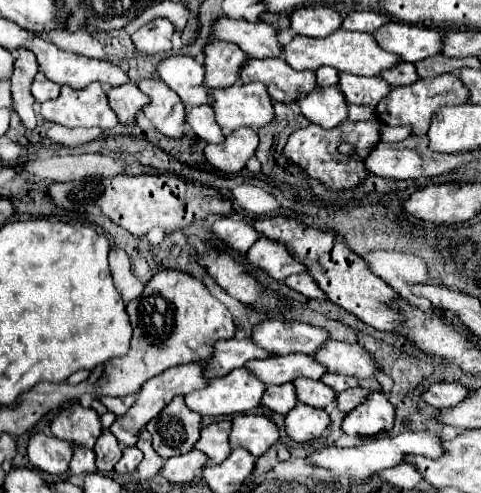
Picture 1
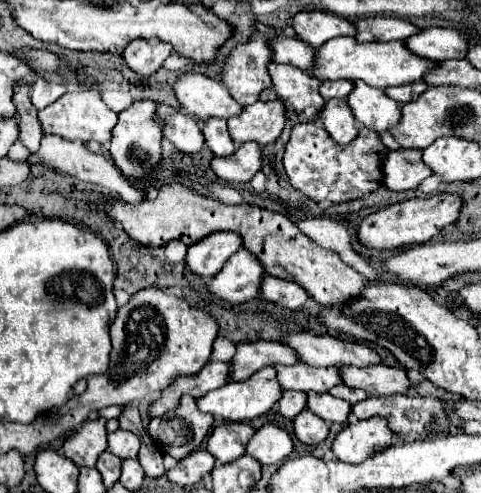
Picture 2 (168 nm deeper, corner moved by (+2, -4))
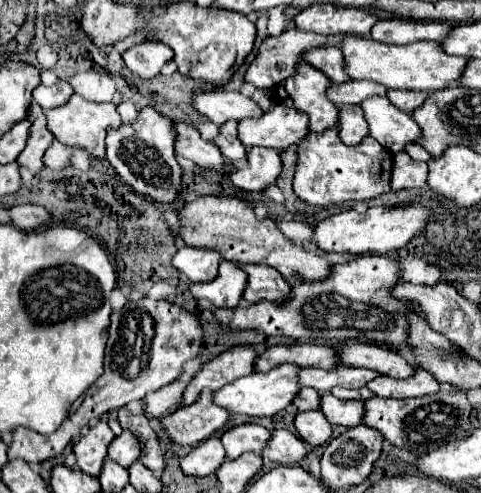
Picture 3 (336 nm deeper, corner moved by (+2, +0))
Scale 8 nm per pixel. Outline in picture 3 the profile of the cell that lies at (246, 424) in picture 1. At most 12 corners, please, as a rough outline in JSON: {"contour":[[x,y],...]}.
{"contour":[[287,429],[273,431],[263,457],[281,465],[299,463],[309,449]]}

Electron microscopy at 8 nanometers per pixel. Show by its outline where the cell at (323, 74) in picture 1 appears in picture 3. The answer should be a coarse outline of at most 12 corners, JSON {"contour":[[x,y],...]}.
{"contour":[[349,81],[329,87],[337,107],[361,105],[387,87],[373,81]]}

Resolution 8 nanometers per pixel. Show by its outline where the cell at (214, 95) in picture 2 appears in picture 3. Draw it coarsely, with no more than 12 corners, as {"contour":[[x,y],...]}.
{"contour":[[213,89],[195,107],[217,127],[263,115],[251,97]]}

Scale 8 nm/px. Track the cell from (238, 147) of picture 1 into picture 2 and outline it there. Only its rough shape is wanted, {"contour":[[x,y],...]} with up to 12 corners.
{"contour":[[249,141],[211,169],[227,183],[247,183],[261,169],[261,145]]}

